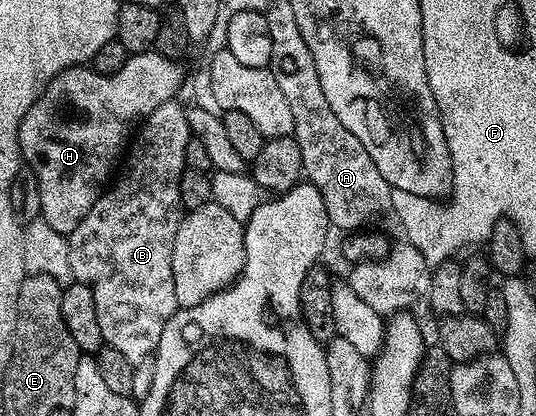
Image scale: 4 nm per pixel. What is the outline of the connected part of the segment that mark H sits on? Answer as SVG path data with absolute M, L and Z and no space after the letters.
M156 49L130 54L127 65L123 65L119 73L110 75L101 75L85 65L70 65L48 83L37 103L27 109L17 136L24 162L33 166L32 174L39 185L40 218L45 219L52 229L67 237L77 228L79 221L83 221L91 205L95 205L95 201L110 182L114 174L113 166L116 165L117 158L118 163L122 158L134 128L151 113L155 113L159 105L178 98L177 90L185 79L185 71L181 66L178 60L163 57Z

